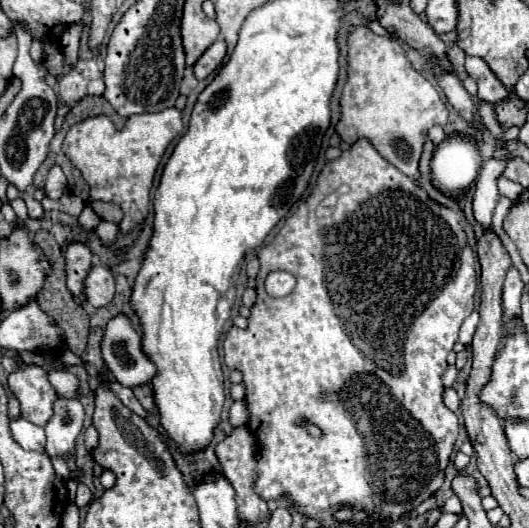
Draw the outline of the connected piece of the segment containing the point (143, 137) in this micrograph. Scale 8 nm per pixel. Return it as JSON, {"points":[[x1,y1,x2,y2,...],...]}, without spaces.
{"points":[[165,108,155,114,131,116,123,130,115,130,107,116,87,118,75,124,65,136,65,154,75,168,81,170,85,182,91,186,91,200,115,202,123,210,121,230,133,230,143,224,149,212,149,190,153,184,159,160,169,142,183,130,181,112]]}

